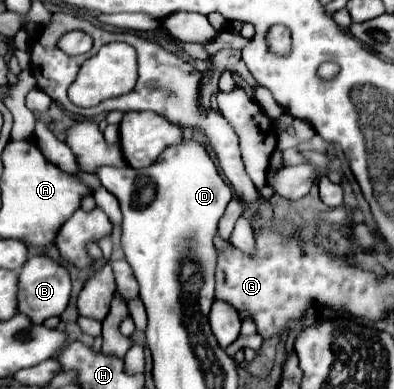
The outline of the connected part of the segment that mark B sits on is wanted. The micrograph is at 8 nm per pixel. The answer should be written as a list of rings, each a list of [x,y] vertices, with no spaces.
[[[39,255],[31,257],[19,271],[17,311],[27,315],[33,325],[41,325],[49,317],[59,317],[69,303],[69,295],[71,295],[71,279],[67,269],[47,257],[39,257]]]

